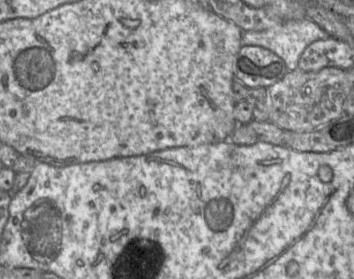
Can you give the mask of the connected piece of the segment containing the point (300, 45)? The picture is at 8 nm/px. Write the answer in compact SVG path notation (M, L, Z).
M310 18L284 20L268 30L243 31L241 45L261 46L282 58L289 71L298 69L299 59L312 42L329 34Z

